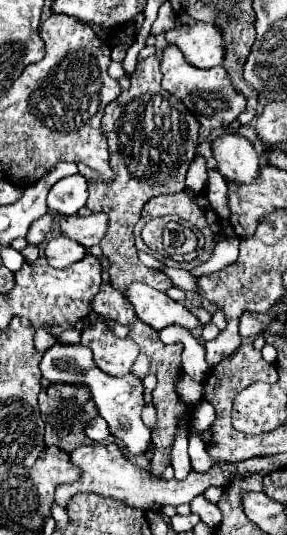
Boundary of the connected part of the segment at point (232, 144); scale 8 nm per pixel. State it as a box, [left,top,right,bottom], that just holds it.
[211,135,259,185]

